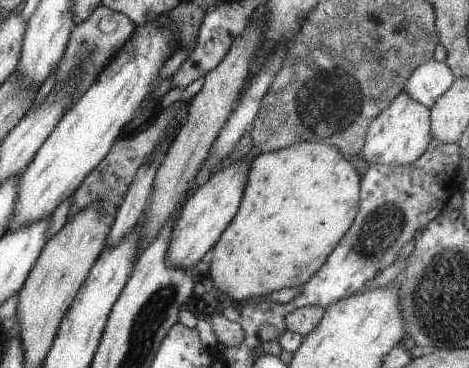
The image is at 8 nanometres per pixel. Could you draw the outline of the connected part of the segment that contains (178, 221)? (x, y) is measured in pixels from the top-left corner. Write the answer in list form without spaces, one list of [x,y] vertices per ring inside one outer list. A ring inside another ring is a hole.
[[[234,161],[211,174],[208,181],[196,187],[177,215],[171,231],[166,253],[167,265],[189,271],[212,249],[222,232],[228,227],[238,208],[247,182],[250,162]]]

